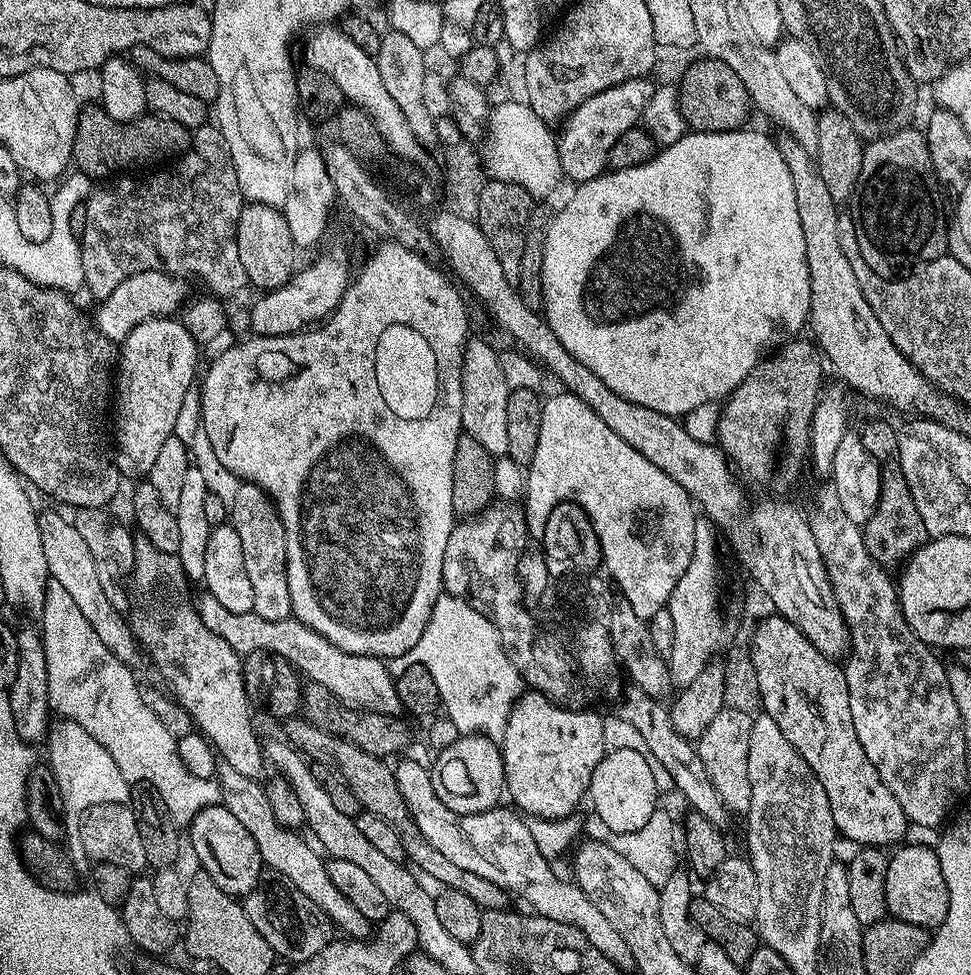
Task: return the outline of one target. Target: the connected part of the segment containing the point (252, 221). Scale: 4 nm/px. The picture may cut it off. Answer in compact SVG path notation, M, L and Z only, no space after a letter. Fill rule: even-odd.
M245 203L238 218L237 246L242 268L252 288L281 288L292 279L297 267L298 249L290 238L290 228L286 226L286 218L281 209L270 208L265 204Z

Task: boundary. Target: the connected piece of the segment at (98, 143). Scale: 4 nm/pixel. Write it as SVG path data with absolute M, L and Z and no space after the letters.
M84 106L81 107L74 134L72 164L75 171L86 174L93 182L100 182L129 170L148 170L175 161L191 148L193 139L193 133L186 126L170 121L165 116L145 114L130 122L114 122L114 118L110 118L103 108Z

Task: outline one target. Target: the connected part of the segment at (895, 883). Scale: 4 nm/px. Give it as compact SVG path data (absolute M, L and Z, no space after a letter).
M907 844L897 847L888 858L886 870L888 916L935 930L940 927L948 913L946 878L942 878L942 866L936 857L935 847L927 848L924 844Z

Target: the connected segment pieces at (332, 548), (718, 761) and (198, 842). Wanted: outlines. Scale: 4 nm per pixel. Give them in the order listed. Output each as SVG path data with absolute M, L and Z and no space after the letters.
M380 242L372 252L372 257L360 268L360 273L351 277L348 289L344 292L344 297L338 302L338 306L332 311L332 315L327 317L315 330L305 330L295 332L289 336L258 336L253 335L252 340L244 340L241 344L236 344L233 348L228 348L212 365L208 368L208 373L203 373L199 381L201 398L201 420L202 431L206 438L210 438L210 446L214 446L214 454L242 482L256 484L267 492L269 499L276 506L276 512L280 515L282 526L285 528L286 558L285 570L286 581L289 586L290 602L292 603L291 615L295 619L301 620L310 630L324 636L338 650L344 650L350 654L360 654L362 656L388 656L407 657L413 646L422 638L428 623L432 621L432 611L436 605L436 598L442 594L444 587L443 578L443 558L449 534L453 530L454 513L452 511L452 499L450 490L452 489L452 467L454 466L454 450L458 446L462 435L462 358L464 348L467 346L470 333L468 333L468 312L464 309L464 300L459 292L419 253L412 252L409 248L404 248L401 244L391 242Z
M724 707L714 722L706 729L698 741L698 751L706 766L706 774L710 774L710 782L714 782L714 790L718 790L718 798L728 807L729 813L747 814L750 810L752 787L750 786L750 726L753 714L743 713Z
M215 803L209 808L201 807L191 817L192 825L190 820L186 840L187 843L188 840L192 843L192 852L200 859L199 867L203 872L210 874L210 878L214 878L214 882L222 886L226 894L243 898L253 892L262 880L262 861L258 854L258 846L254 838L250 838L246 826L242 826L242 822L238 822L238 818L234 818L234 814L230 814L230 810L226 810L223 803Z

